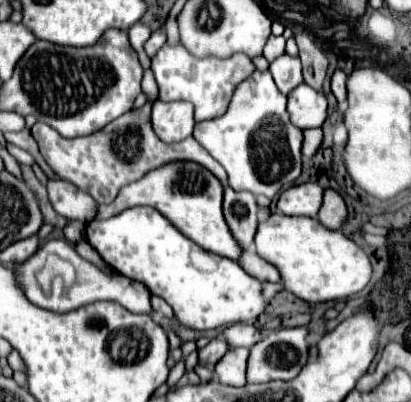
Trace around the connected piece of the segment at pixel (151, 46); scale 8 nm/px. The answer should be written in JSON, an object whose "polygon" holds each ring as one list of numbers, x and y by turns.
{"polygon":[[153,31,153,35,151,35,149,41,145,43,145,53,147,53,149,57,153,57,163,45,165,45,165,33,163,33,163,31]]}

